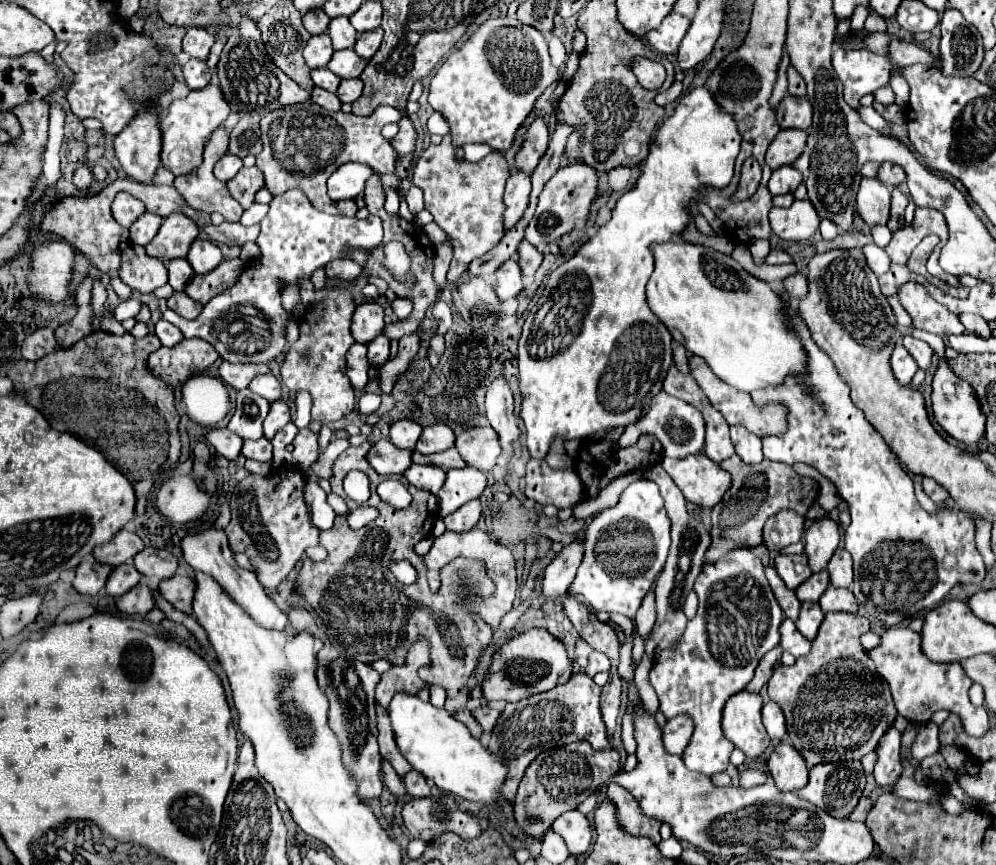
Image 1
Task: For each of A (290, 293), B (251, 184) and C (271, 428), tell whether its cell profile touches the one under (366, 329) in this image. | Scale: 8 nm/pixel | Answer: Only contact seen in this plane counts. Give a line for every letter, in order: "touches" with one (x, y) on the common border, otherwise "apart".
A: apart
B: apart
C: apart

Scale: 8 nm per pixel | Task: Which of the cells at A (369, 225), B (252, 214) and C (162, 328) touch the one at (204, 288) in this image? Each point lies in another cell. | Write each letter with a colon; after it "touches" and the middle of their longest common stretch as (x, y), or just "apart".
A: touches (227, 288)
B: apart
C: apart

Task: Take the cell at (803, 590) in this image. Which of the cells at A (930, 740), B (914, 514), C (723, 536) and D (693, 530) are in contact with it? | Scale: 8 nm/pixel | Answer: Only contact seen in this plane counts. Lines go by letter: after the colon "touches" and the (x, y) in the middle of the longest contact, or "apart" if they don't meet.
A: apart
B: apart
C: apart
D: apart

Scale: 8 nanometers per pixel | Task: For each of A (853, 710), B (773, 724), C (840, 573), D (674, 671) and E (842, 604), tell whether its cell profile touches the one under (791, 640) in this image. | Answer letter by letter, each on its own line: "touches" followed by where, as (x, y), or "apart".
A: touches (806, 653)
B: apart
C: apart
D: touches (779, 631)
E: apart

